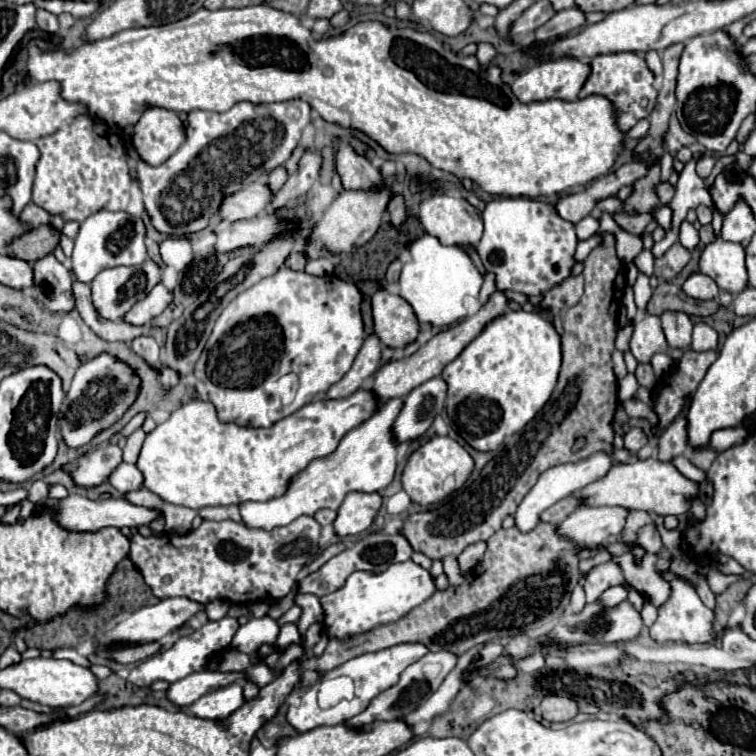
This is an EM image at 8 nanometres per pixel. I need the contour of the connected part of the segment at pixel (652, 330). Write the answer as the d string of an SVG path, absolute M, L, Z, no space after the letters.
M646 315L644 319L636 321L630 349L638 363L650 363L652 355L668 353L668 343L660 319L656 315Z

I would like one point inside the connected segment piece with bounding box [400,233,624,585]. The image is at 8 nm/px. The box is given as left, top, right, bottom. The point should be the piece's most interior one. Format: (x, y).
(584, 309)

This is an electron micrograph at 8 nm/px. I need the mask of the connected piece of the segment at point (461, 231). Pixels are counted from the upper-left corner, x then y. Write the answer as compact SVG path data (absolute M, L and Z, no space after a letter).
M434 193L420 203L418 221L428 235L440 239L442 245L478 245L482 237L482 213L466 199L458 199L446 193Z

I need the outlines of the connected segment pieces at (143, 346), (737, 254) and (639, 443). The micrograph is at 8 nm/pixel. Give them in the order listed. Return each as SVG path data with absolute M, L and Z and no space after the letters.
M136 337L132 341L132 351L136 355L140 355L144 361L148 361L148 365L152 365L152 369L156 369L158 373L162 371L162 361L160 361L160 345L156 343L154 337Z
M724 239L708 243L700 255L698 269L712 277L722 291L732 295L738 295L748 285L744 247L740 243L730 243Z
M632 427L626 435L624 435L624 447L626 449L630 449L630 451L638 451L640 447L644 447L648 443L648 435L642 431L642 429L638 429L638 427Z

